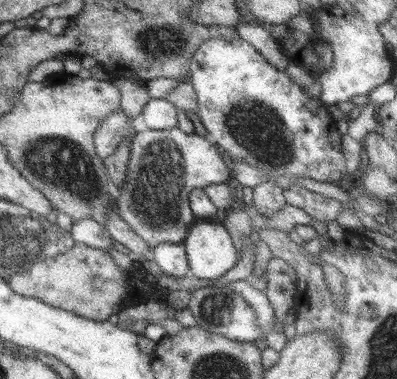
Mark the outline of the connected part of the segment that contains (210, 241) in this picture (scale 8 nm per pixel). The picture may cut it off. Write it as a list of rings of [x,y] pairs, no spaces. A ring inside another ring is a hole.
[[[221,216],[190,224],[182,244],[187,252],[190,273],[206,280],[226,274],[236,266],[241,254]]]

